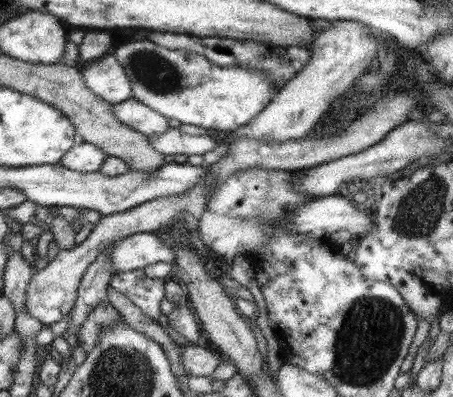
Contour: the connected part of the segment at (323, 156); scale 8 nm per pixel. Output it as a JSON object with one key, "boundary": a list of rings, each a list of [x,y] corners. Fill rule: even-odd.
{"boundary":[[[389,91],[389,95],[381,97],[379,103],[375,105],[375,109],[371,109],[369,113],[363,113],[359,119],[355,119],[347,131],[343,133],[335,133],[333,137],[323,137],[323,139],[291,139],[291,141],[283,141],[283,143],[261,143],[257,139],[247,139],[241,137],[237,141],[229,143],[229,151],[227,155],[213,163],[213,165],[205,165],[207,169],[207,177],[203,183],[199,183],[193,191],[189,193],[177,193],[175,197],[161,197],[155,201],[147,201],[139,207],[133,207],[129,211],[121,211],[109,217],[101,217],[101,221],[93,227],[93,231],[89,233],[89,237],[73,247],[71,251],[59,251],[55,255],[53,261],[49,261],[49,265],[45,265],[41,271],[37,271],[25,291],[25,311],[27,315],[31,315],[33,319],[39,321],[39,325],[53,325],[57,321],[61,321],[63,315],[69,315],[73,311],[73,305],[77,301],[77,291],[81,285],[81,279],[87,271],[87,267],[97,259],[97,255],[105,249],[111,247],[115,243],[119,243],[121,239],[135,235],[135,233],[163,233],[177,215],[187,213],[191,215],[197,223],[205,213],[205,201],[209,197],[209,193],[223,183],[225,177],[229,177],[235,171],[245,171],[249,167],[255,169],[271,169],[271,171],[303,171],[307,167],[317,167],[347,155],[355,155],[359,151],[365,151],[373,145],[377,145],[389,131],[393,131],[395,127],[399,127],[401,123],[407,123],[407,113],[411,109],[415,109],[415,105],[419,103],[419,97],[415,97],[413,91]]]}

